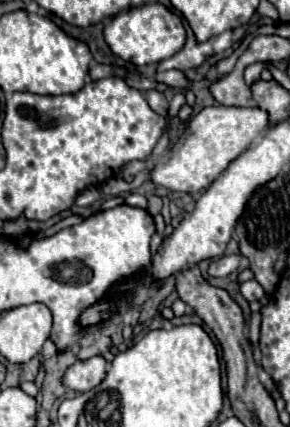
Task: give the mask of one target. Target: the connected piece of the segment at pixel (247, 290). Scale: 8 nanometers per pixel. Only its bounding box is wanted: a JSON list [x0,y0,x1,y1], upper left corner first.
[240,280,265,302]

